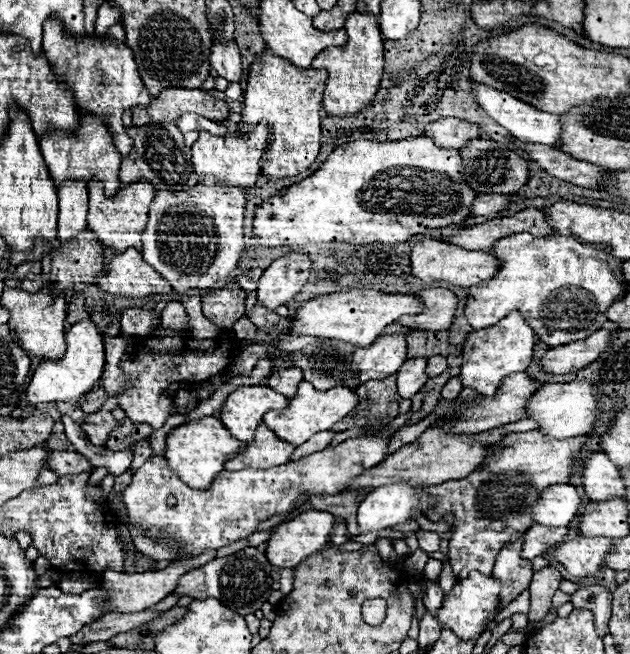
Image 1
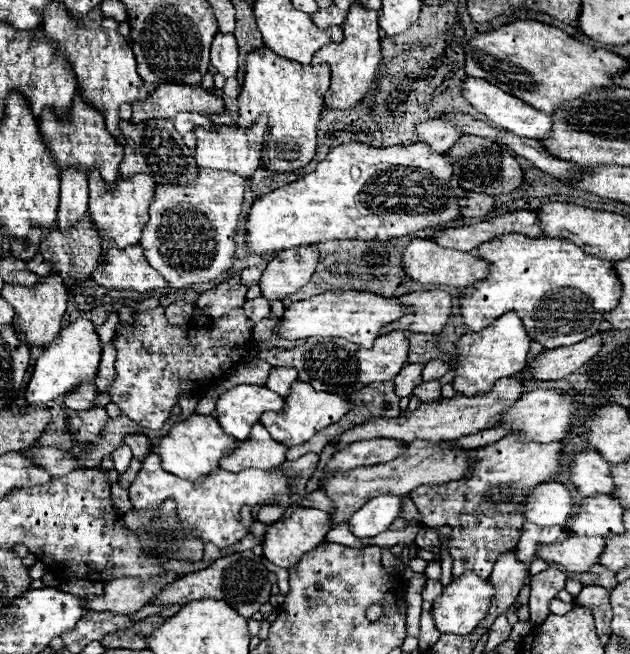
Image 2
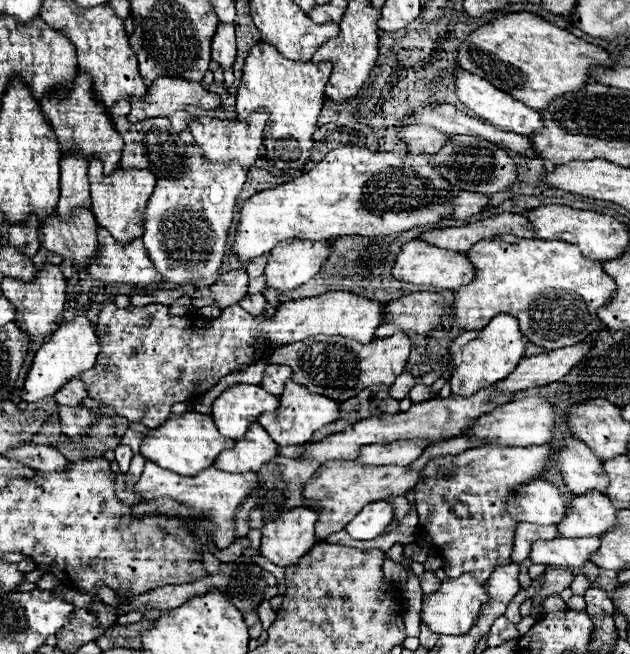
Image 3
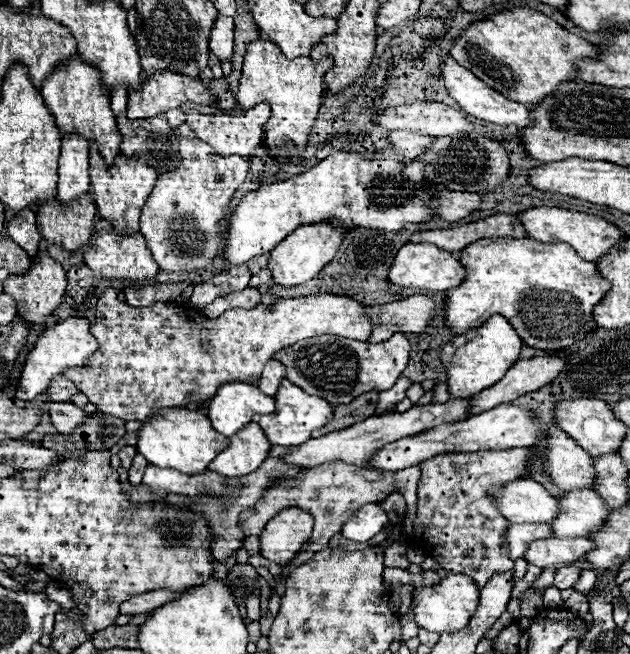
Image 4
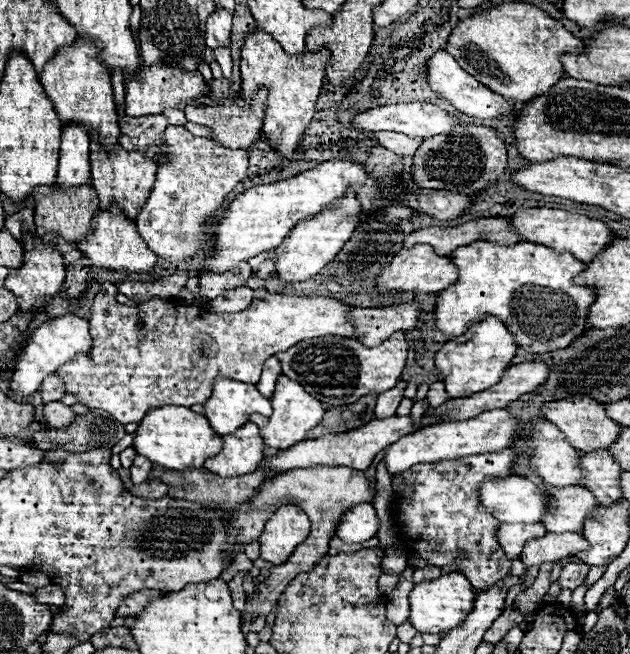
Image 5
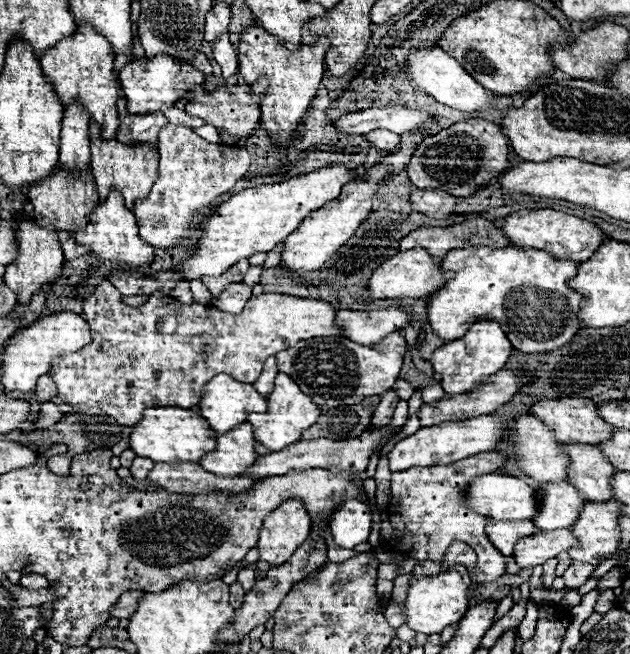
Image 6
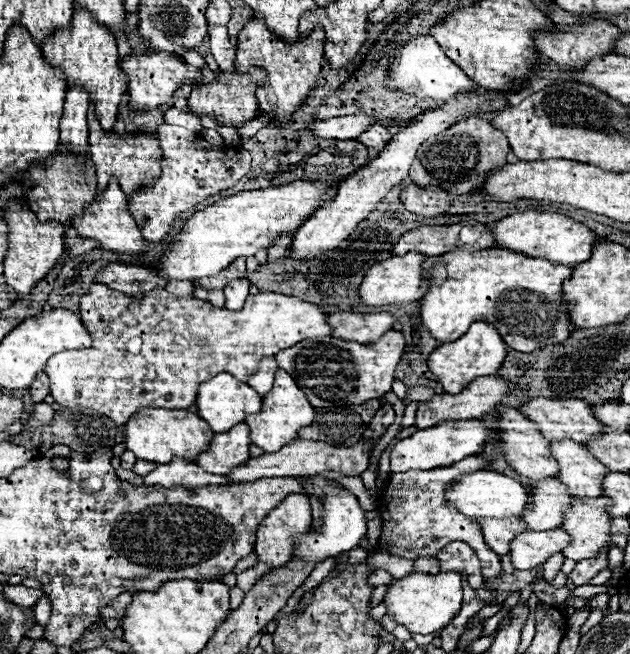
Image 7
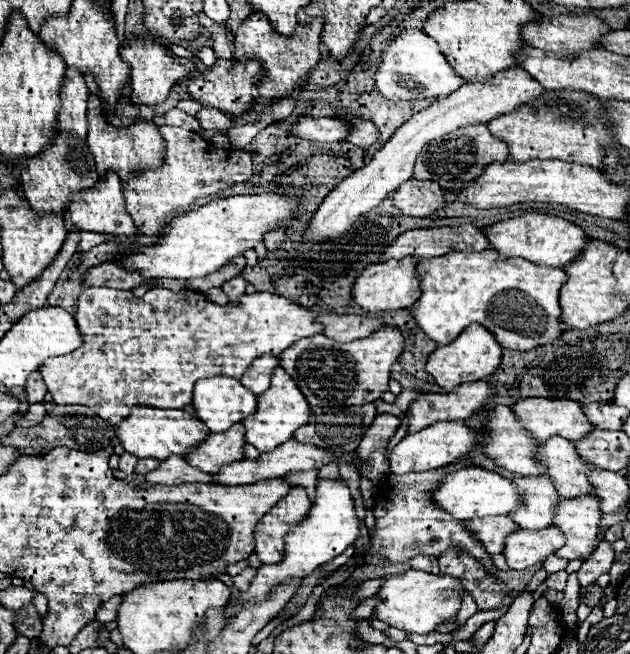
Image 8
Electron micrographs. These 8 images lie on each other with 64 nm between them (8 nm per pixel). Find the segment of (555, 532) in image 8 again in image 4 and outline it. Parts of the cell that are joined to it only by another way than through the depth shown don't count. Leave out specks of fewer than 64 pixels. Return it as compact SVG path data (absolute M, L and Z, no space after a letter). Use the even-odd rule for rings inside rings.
M552 538L552 540L534 540L528 546L526 560L540 568L552 568L558 564L574 564L584 560L584 556L594 550L594 540L570 540L570 538Z

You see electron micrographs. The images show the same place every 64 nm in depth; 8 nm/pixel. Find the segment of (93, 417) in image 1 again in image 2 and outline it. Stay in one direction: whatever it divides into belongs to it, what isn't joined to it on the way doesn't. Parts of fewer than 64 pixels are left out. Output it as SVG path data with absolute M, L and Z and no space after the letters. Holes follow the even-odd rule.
M92 408L88 412L74 412L74 416L68 418L68 424L80 442L96 442L108 420L110 416L106 414L106 408Z

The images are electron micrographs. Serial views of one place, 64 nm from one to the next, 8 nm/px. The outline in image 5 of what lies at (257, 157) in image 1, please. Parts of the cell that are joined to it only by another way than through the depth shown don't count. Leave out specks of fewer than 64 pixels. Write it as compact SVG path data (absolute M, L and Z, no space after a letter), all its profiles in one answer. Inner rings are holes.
M264 90L256 92L252 102L246 102L240 98L240 94L234 94L232 100L226 100L224 104L202 106L202 108L186 106L184 112L190 122L210 128L210 132L212 132L210 138L214 142L218 142L220 146L230 148L230 150L248 150L260 138L260 128L262 128L264 116L266 116L266 92Z

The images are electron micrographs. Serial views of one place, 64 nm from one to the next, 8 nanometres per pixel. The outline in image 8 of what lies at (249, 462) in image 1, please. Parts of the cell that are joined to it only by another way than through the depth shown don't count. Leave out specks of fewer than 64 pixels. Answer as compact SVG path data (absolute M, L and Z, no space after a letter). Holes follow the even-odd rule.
M234 424L228 432L208 436L208 440L204 440L204 444L200 444L192 456L186 456L186 460L190 466L200 468L202 472L218 474L222 466L244 460L244 434L244 426Z

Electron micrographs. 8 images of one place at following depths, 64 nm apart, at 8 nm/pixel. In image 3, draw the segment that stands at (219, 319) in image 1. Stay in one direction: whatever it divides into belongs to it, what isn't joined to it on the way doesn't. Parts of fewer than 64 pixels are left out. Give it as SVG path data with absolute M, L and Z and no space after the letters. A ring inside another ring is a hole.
M232 270L220 276L220 280L208 288L198 288L192 296L192 304L196 308L202 306L218 306L220 310L238 304L246 296L248 276L244 270Z

